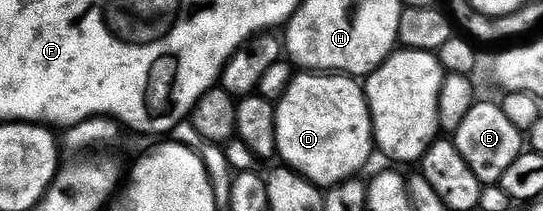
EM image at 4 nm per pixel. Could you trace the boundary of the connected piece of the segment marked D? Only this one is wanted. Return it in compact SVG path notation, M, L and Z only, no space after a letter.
M297 73L294 74L291 85L283 92L280 99L276 100L277 108L277 155L280 162L286 167L292 167L294 171L307 181L311 181L322 189L328 189L346 183L349 179L356 179L362 173L361 170L369 163L369 158L375 155L375 144L373 142L373 118L369 112L369 102L365 100L365 88L356 78L348 75L338 75L336 73Z

